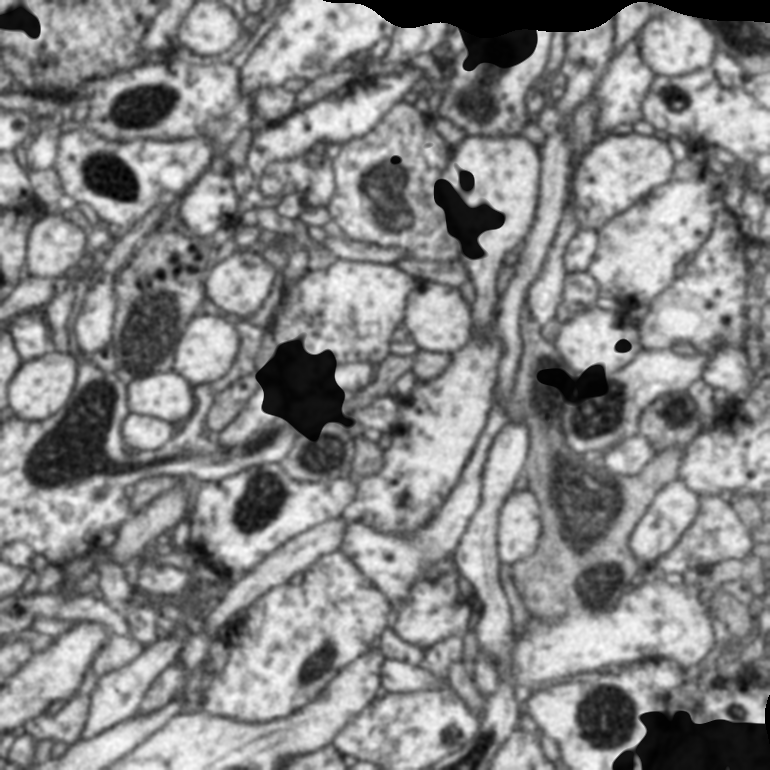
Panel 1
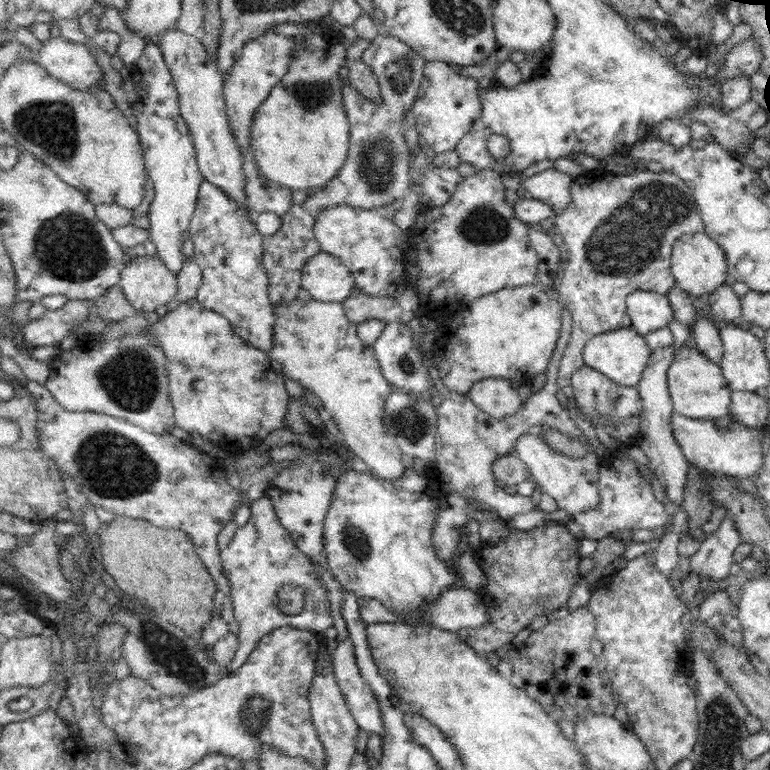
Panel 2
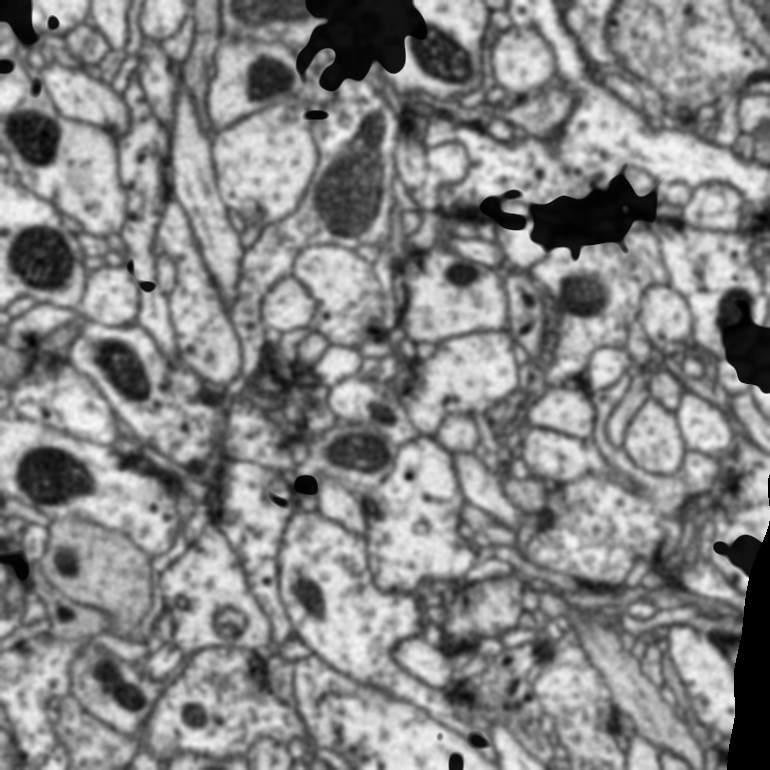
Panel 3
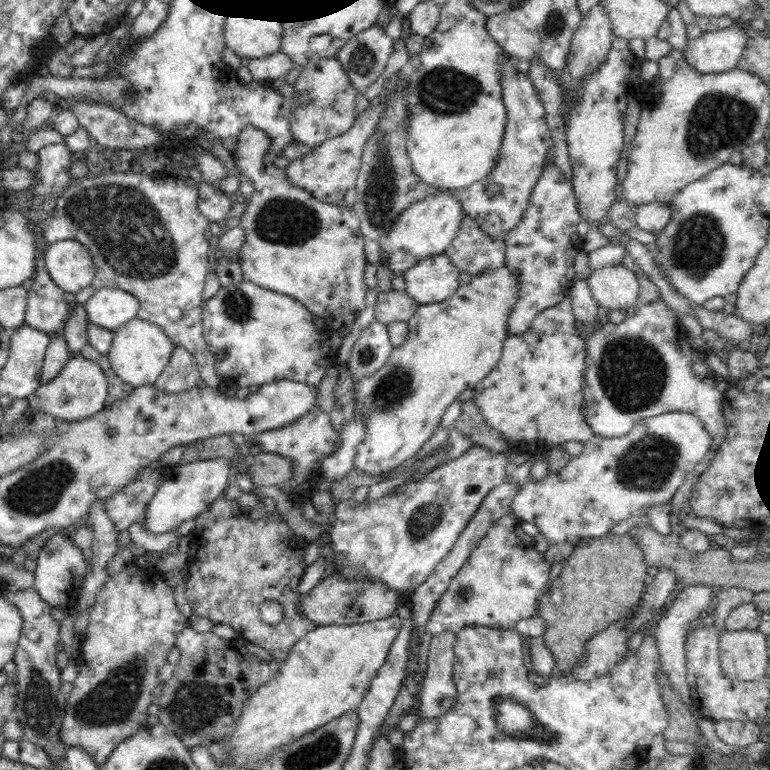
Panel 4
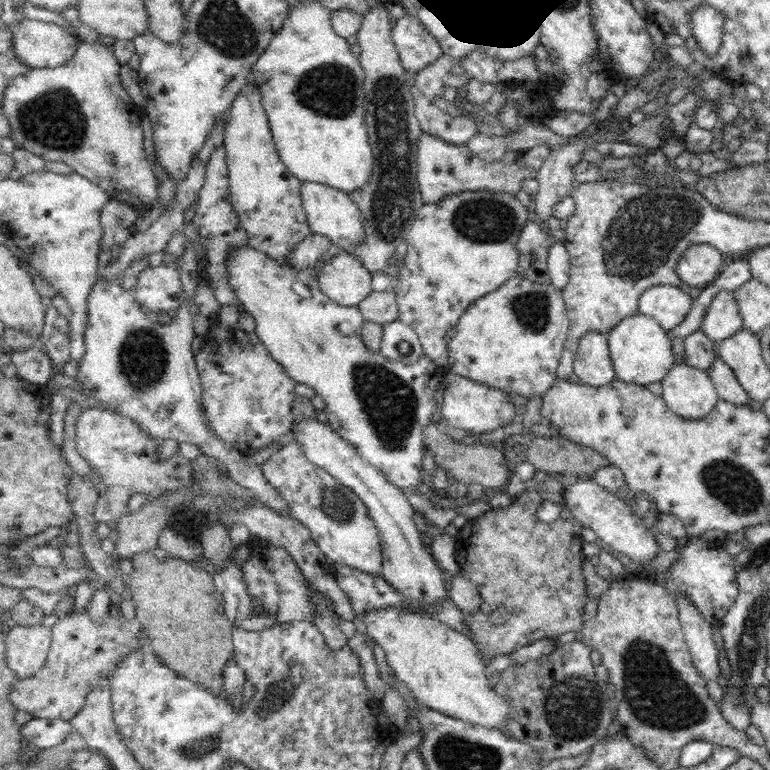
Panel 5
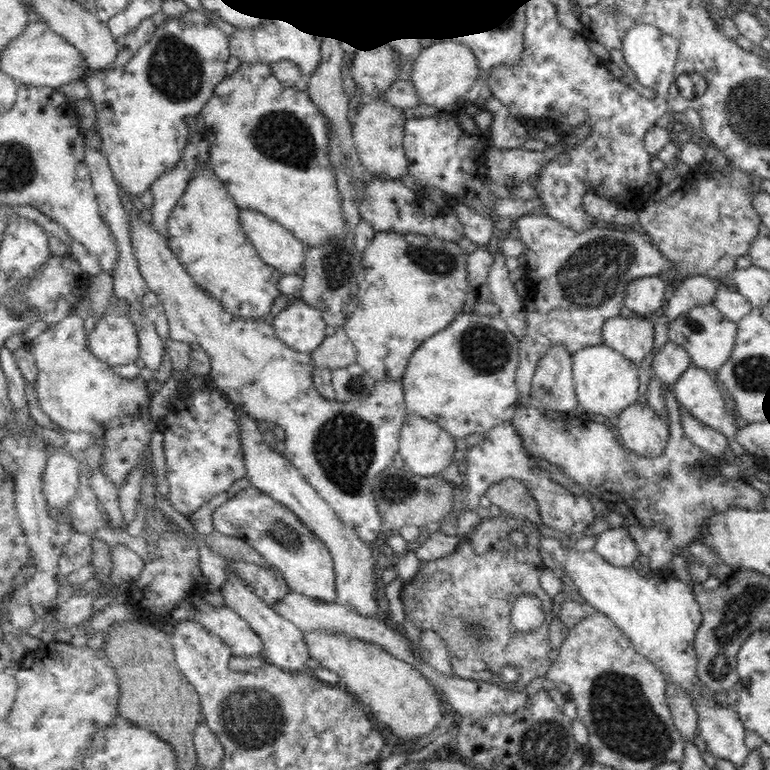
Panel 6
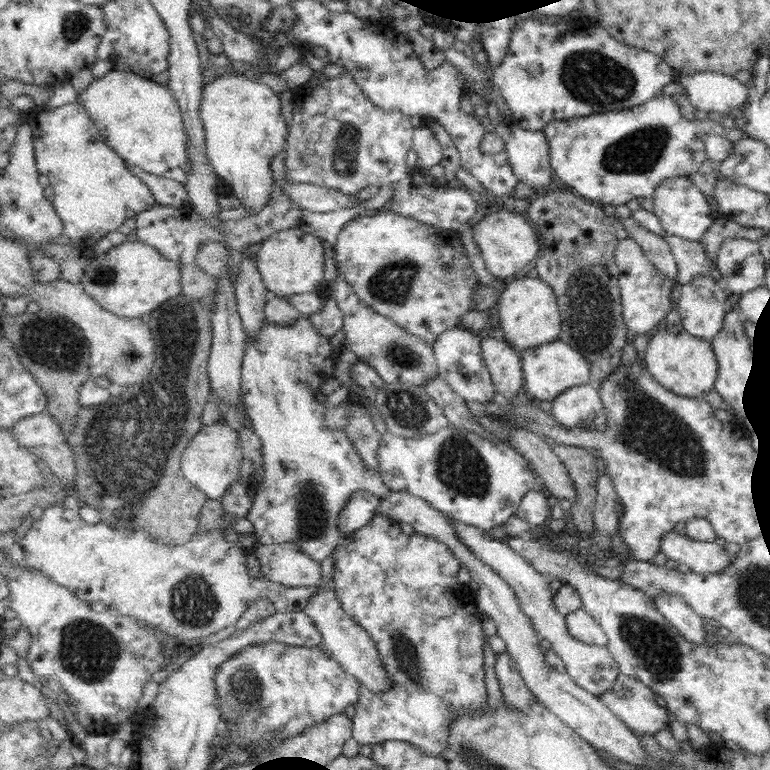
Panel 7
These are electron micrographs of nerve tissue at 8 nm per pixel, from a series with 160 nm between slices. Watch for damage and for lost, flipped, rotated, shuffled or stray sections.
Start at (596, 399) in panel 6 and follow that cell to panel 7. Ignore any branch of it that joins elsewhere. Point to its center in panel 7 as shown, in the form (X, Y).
(550, 370)

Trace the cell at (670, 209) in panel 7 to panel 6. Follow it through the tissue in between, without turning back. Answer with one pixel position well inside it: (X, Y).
(645, 296)

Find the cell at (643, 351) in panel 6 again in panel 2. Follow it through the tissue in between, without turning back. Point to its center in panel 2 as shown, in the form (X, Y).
(648, 311)

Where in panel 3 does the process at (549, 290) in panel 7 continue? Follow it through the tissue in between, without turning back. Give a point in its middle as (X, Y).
(472, 374)

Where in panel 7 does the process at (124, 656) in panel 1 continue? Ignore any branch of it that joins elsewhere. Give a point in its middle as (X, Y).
(581, 625)

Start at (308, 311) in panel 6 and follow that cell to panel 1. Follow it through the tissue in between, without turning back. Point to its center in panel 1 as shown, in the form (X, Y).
(437, 317)

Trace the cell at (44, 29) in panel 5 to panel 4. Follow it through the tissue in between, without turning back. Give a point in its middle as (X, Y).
(716, 52)

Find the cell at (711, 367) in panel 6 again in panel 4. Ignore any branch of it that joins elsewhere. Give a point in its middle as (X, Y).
(9, 306)

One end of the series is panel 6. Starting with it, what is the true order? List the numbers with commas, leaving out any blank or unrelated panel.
6, 5, 4, 2, 3, 1, 7

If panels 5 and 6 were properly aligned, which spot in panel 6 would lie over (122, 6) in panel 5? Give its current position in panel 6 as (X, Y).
(66, 55)

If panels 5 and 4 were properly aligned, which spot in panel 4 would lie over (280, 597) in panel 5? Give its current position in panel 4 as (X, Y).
(489, 597)

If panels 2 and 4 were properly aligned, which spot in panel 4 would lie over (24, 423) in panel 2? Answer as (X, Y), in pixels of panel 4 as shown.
(745, 423)

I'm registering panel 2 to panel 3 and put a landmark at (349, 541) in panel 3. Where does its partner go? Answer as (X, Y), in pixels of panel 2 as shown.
(399, 505)

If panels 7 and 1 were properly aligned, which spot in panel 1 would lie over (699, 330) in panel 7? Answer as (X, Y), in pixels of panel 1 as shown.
(33, 350)

